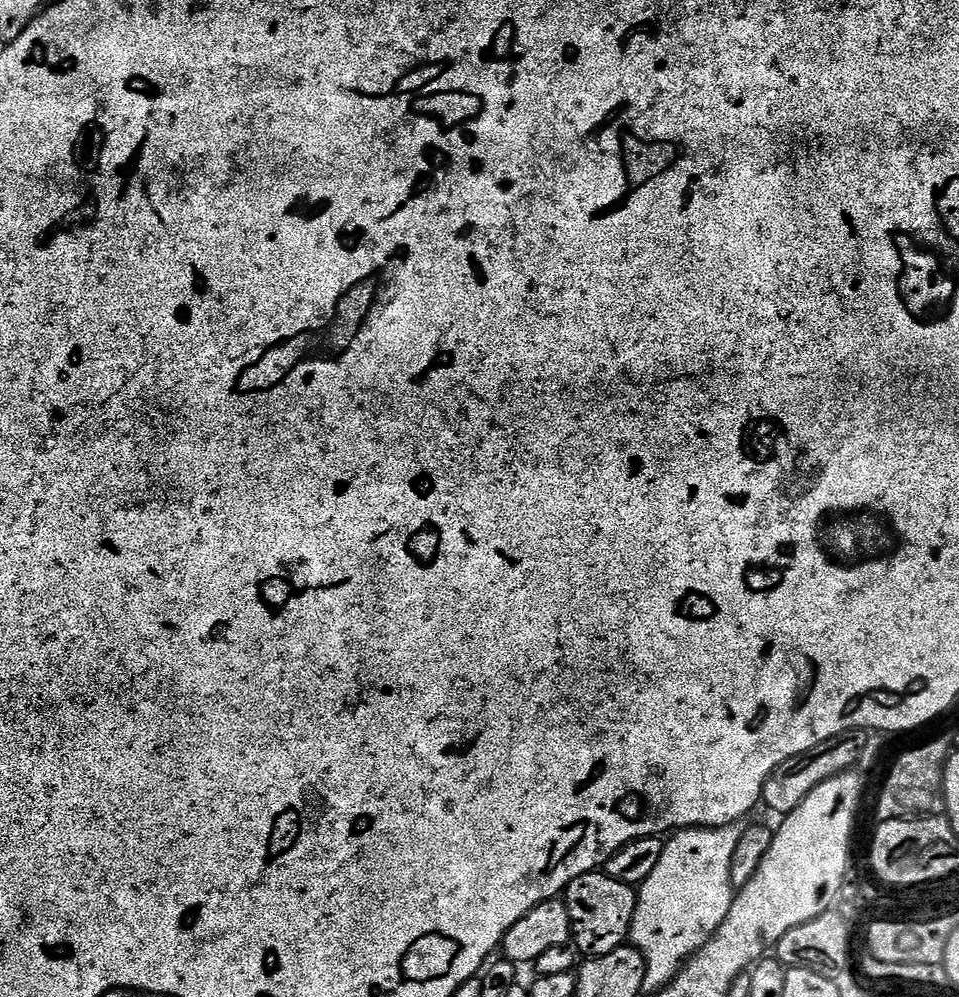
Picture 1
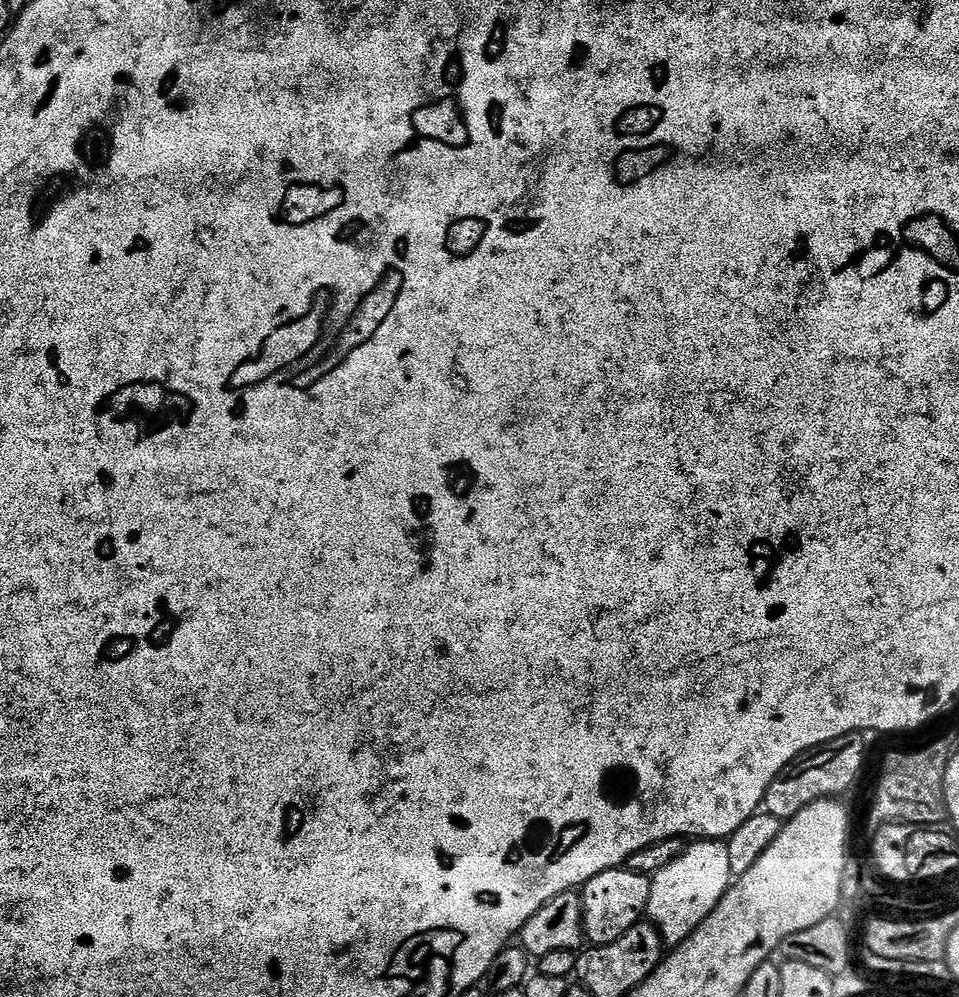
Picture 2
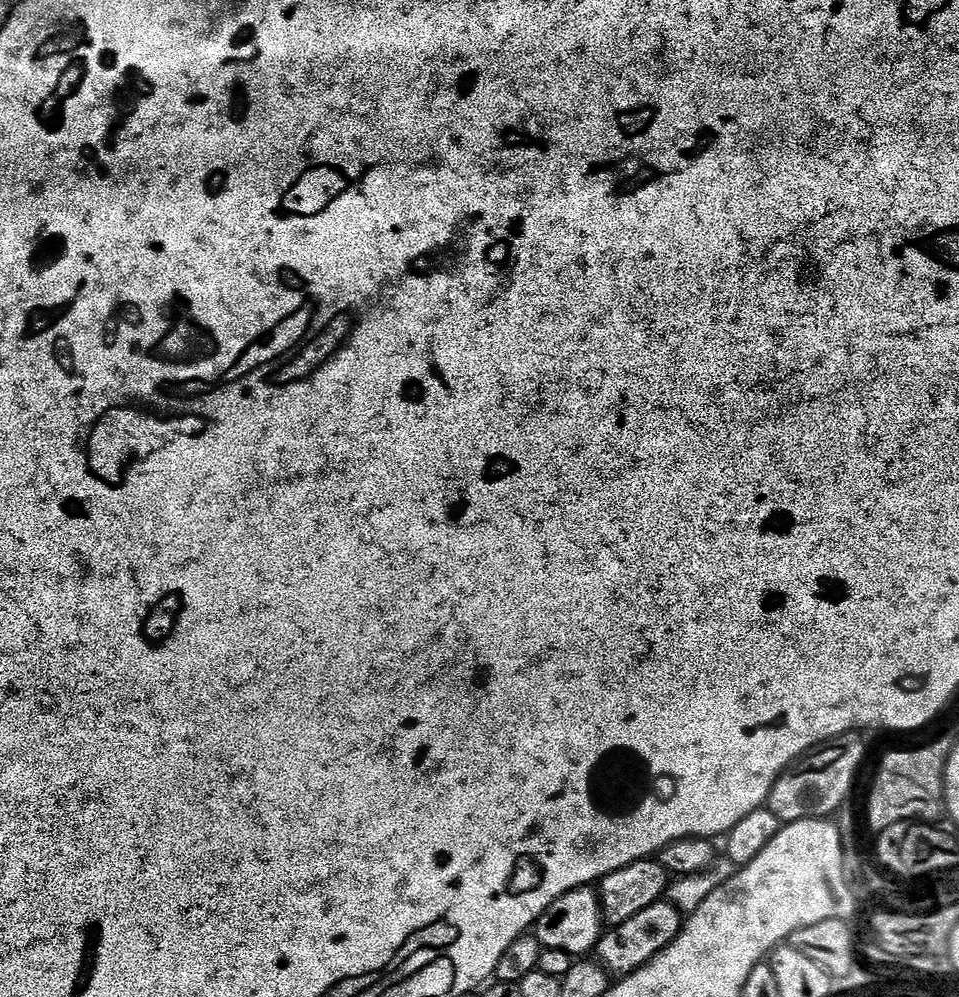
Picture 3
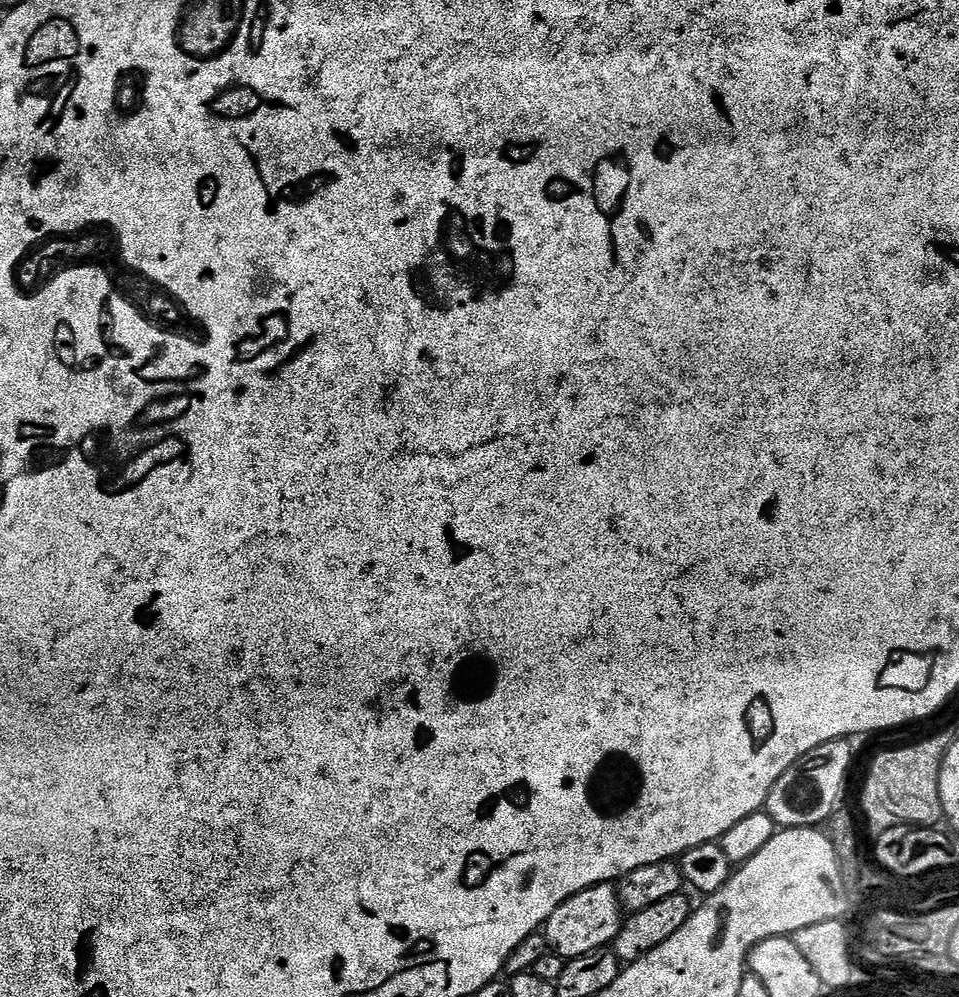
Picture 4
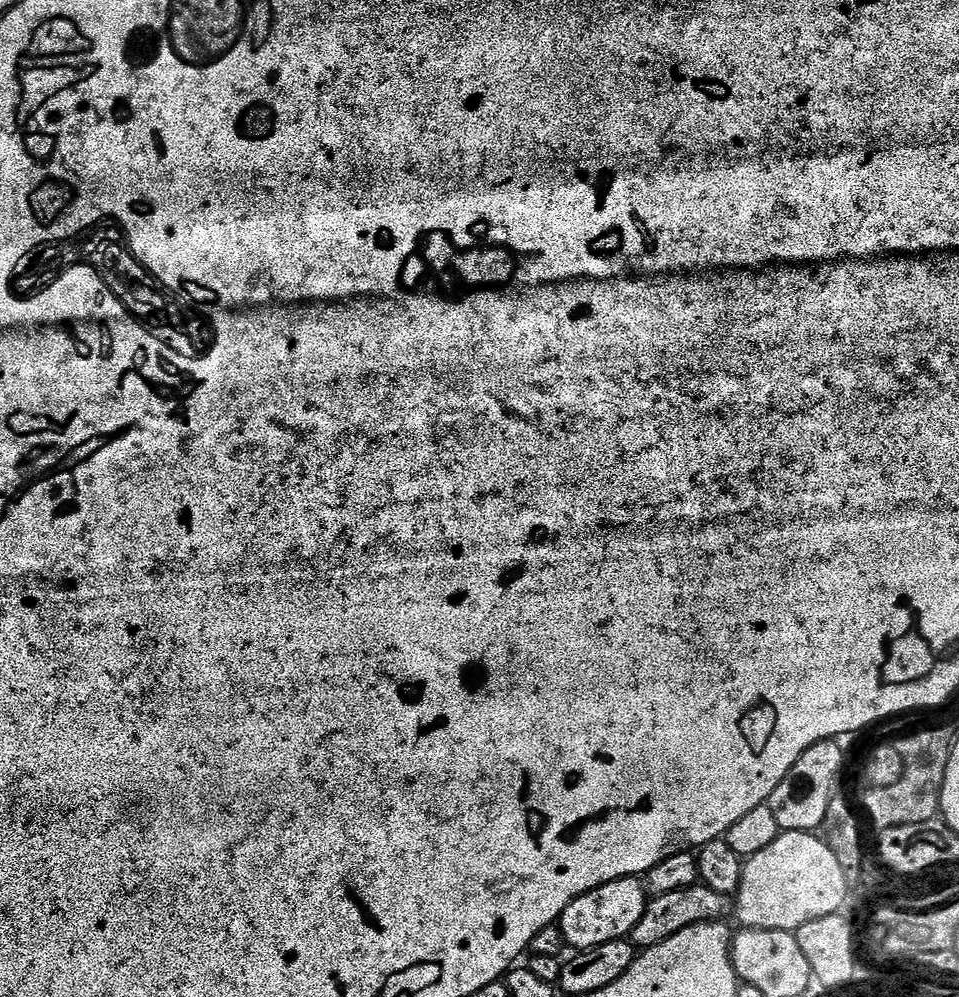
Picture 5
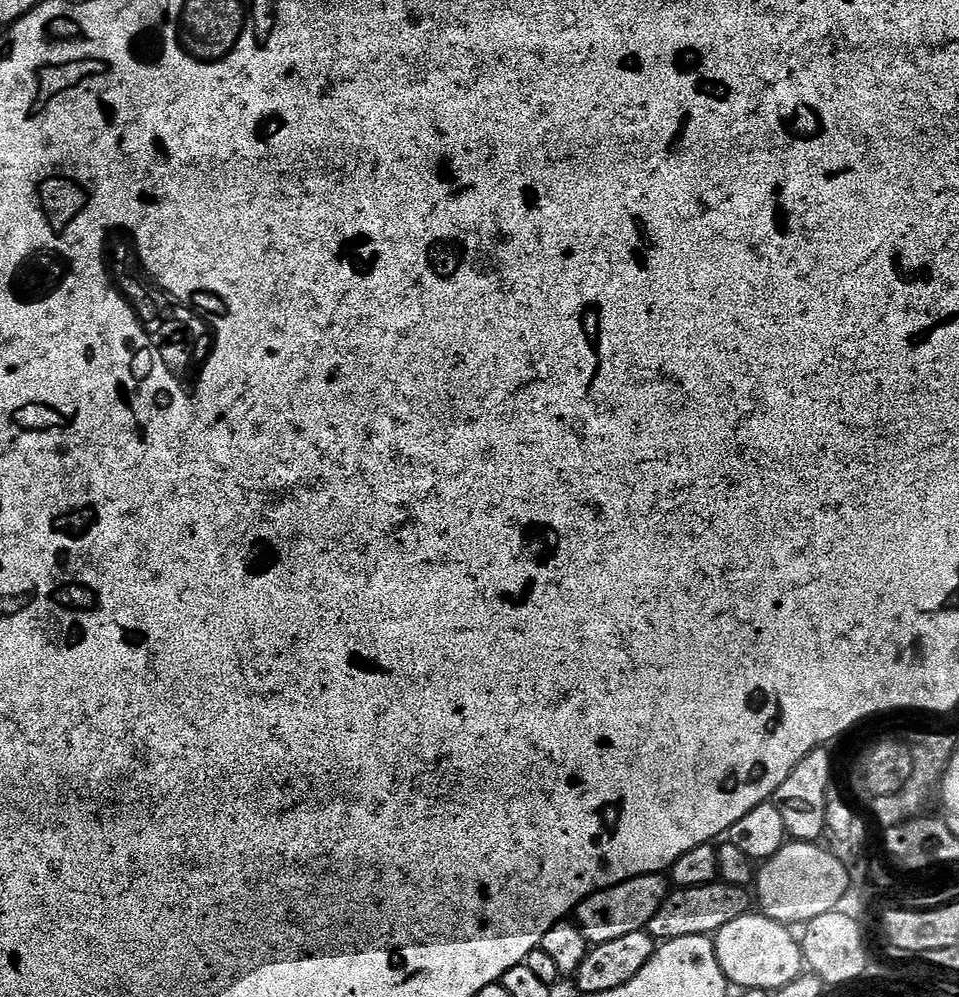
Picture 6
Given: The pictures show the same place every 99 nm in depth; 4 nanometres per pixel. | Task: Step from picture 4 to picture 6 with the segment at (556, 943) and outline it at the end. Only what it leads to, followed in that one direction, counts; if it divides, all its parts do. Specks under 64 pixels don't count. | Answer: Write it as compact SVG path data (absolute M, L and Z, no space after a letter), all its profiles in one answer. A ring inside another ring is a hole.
M663 875L630 878L621 884L603 888L601 892L590 894L576 908L574 920L581 934L588 939L589 945L614 942L614 938L623 938L625 934L645 931L650 918L658 914L658 906L662 906L669 891L669 881Z

